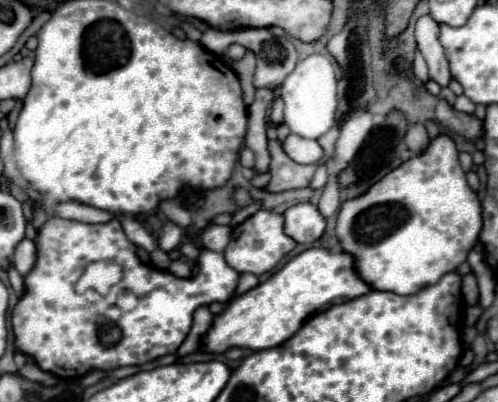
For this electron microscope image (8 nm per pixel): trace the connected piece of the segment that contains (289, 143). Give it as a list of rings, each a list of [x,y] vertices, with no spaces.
[[[288,135],[282,143],[284,153],[296,163],[316,163],[322,157],[322,147],[314,139],[304,139],[300,135]]]

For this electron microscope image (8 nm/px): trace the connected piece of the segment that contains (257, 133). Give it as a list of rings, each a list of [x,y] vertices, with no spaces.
[[[264,89],[264,93],[256,93],[256,101],[248,107],[248,131],[246,131],[246,147],[256,155],[256,171],[268,169],[268,147],[266,147],[266,109],[274,99],[272,89]]]

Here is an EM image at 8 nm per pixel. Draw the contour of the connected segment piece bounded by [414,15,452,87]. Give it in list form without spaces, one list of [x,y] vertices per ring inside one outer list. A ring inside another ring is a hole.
[[[422,15],[416,21],[414,35],[416,35],[418,49],[422,51],[426,63],[428,63],[430,79],[434,79],[442,87],[446,87],[452,75],[450,75],[450,63],[448,63],[446,51],[444,51],[444,47],[440,43],[440,27],[438,27],[438,23],[430,15]]]

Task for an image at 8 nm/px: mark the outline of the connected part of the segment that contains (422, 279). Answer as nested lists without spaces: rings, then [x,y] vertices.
[[[438,135],[426,151],[378,179],[360,197],[342,203],[336,239],[342,251],[356,255],[360,275],[372,283],[372,291],[412,295],[466,261],[482,229],[480,211],[480,199],[466,183],[452,137]]]

